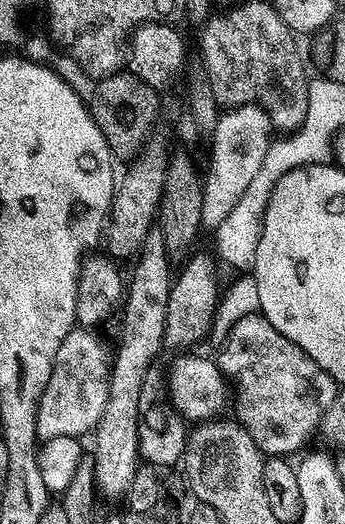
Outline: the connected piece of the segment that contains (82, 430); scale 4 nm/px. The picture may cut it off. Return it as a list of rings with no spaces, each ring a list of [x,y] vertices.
[[[82,329],[86,330],[70,330],[56,352],[52,376],[48,376],[48,384],[38,401],[36,428],[39,439],[89,435],[100,420],[100,412],[104,412],[104,404],[108,404],[111,367],[108,354],[106,358],[101,340],[90,331],[93,329]]]

